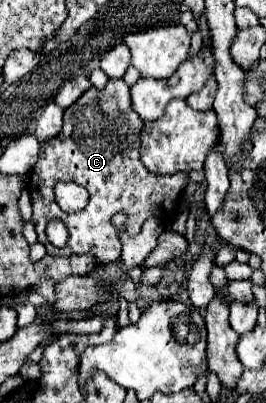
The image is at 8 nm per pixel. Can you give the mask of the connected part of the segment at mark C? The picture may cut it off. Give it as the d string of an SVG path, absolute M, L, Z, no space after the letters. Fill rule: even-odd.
M115 79L109 81L105 91L99 91L95 87L91 87L87 93L83 93L71 107L65 109L65 123L63 129L57 137L53 137L51 141L45 141L39 153L39 161L35 163L31 177L29 177L29 193L31 193L31 201L33 201L33 221L37 223L37 235L39 241L47 247L49 255L79 255L79 253L91 253L97 257L97 261L101 265L117 261L121 257L121 243L117 241L117 229L113 225L113 215L117 213L125 213L127 215L127 233L129 235L137 235L141 231L143 221L147 221L149 217L159 217L161 223L169 225L175 215L179 213L179 195L183 193L185 185L187 185L187 175L185 173L175 173L175 177L159 177L155 173L149 173L145 169L145 165L139 159L139 133L143 129L143 121L139 115L135 115L135 111L131 109L131 97L129 97L129 85L123 79ZM59 181L73 181L77 185L83 185L89 191L89 203L83 211L79 213L65 213L59 209L59 205L55 203L53 197L53 187ZM51 221L63 221L69 229L69 239L65 243L65 247L57 249L47 241L45 229Z

